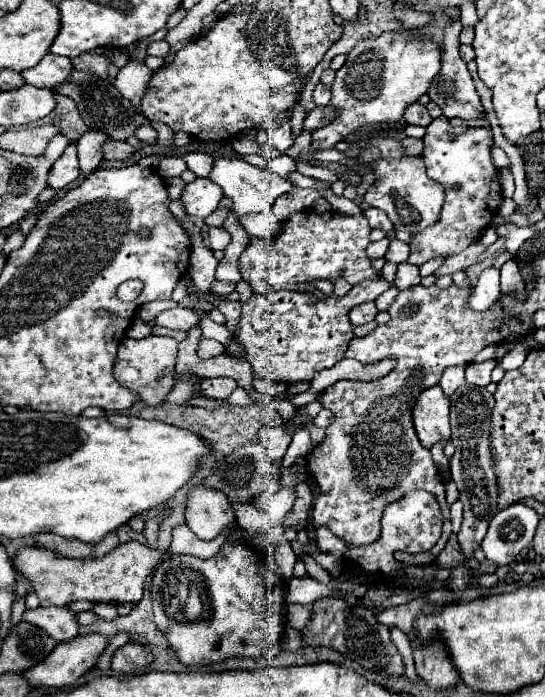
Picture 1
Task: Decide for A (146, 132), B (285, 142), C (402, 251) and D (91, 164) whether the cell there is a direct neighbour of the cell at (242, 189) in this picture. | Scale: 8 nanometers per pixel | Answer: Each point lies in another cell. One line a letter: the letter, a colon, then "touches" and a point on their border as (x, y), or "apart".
A: apart
B: apart
C: apart
D: apart

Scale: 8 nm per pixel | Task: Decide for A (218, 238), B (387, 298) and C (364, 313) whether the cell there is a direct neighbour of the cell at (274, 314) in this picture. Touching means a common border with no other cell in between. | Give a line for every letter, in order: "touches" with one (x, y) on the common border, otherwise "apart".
A: apart
B: touches (382, 293)
C: touches (354, 307)

